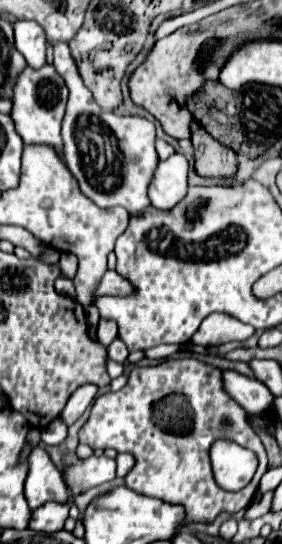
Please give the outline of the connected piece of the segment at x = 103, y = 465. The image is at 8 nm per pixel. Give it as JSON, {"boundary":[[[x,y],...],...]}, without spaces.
{"boundary":[[[75,452],[63,454],[63,480],[72,490],[74,499],[87,489],[115,478],[115,460],[107,456],[89,456],[81,460]]]}

